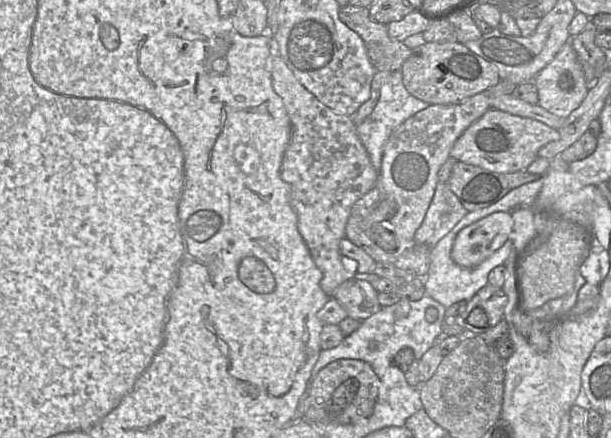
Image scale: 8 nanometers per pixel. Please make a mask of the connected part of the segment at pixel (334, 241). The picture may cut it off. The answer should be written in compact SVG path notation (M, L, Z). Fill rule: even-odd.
M275 52L270 58L269 68L272 86L282 99L291 124L291 136L280 170L281 178L291 190L291 203L297 215L298 231L315 265L323 274L320 282L321 288L329 297L333 297L335 289L343 282L354 278L357 272L357 269L351 271L344 266L343 256L340 253L340 242L346 237L346 224L353 205L377 185L378 174L357 134L352 116L336 113L320 102L299 82L293 71Z

